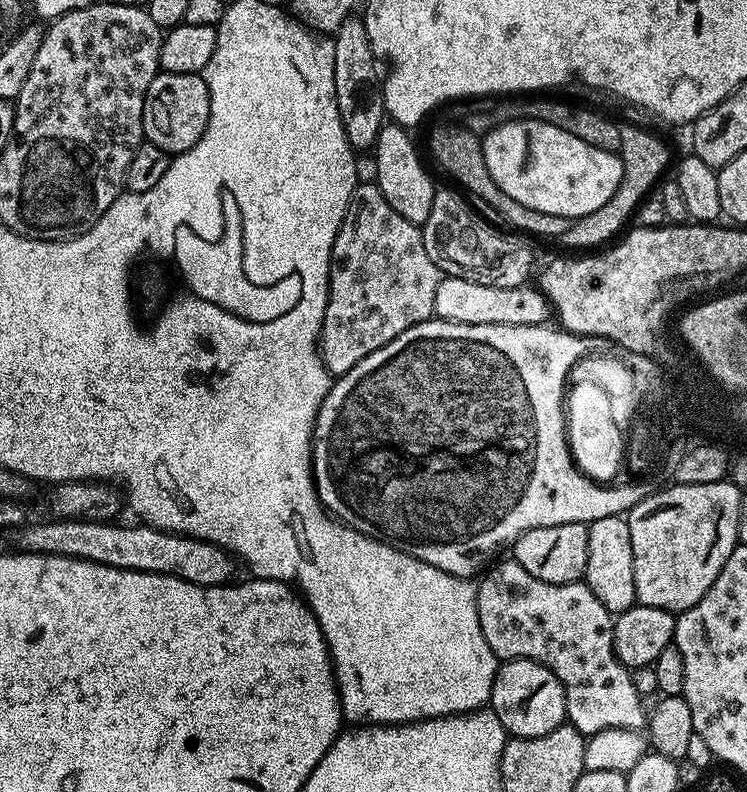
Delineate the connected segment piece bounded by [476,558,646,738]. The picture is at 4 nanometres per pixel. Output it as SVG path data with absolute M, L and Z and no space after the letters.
M505 560L505 564L497 568L489 567L483 573L484 581L479 581L476 589L478 622L490 650L494 650L496 657L504 662L533 660L551 669L564 688L568 707L567 723L574 725L584 737L591 738L608 728L643 729L646 724L646 708L640 705L643 704L642 697L634 690L631 671L612 655L613 613L602 606L602 602L598 602L596 595L583 582L542 582L526 574L515 560Z

